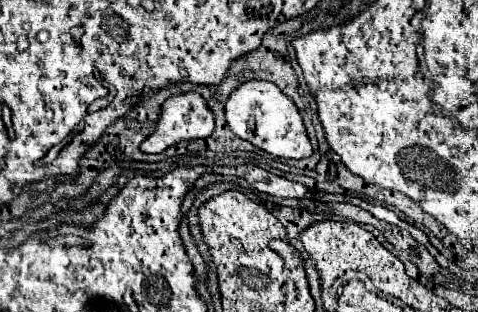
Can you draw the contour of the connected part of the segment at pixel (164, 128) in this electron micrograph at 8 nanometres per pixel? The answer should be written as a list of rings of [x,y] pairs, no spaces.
[[[184,93],[170,97],[160,113],[156,131],[140,143],[140,151],[147,154],[158,154],[178,143],[180,139],[204,139],[214,131],[214,115],[208,109],[206,101],[198,93]]]

